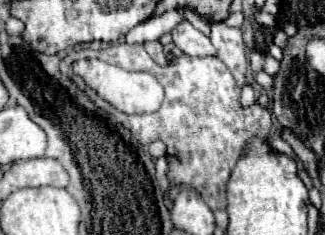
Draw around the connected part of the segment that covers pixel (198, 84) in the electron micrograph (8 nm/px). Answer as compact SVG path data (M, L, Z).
M114 44L98 50L98 58L132 72L150 72L164 86L164 102L160 110L144 116L124 116L112 110L112 116L126 126L140 144L162 140L168 146L170 180L180 186L192 186L206 198L212 210L226 208L224 190L232 174L236 158L244 154L248 138L268 138L272 130L270 112L258 104L250 108L240 106L240 88L226 64L216 56L180 56L168 66L158 66L142 44Z

